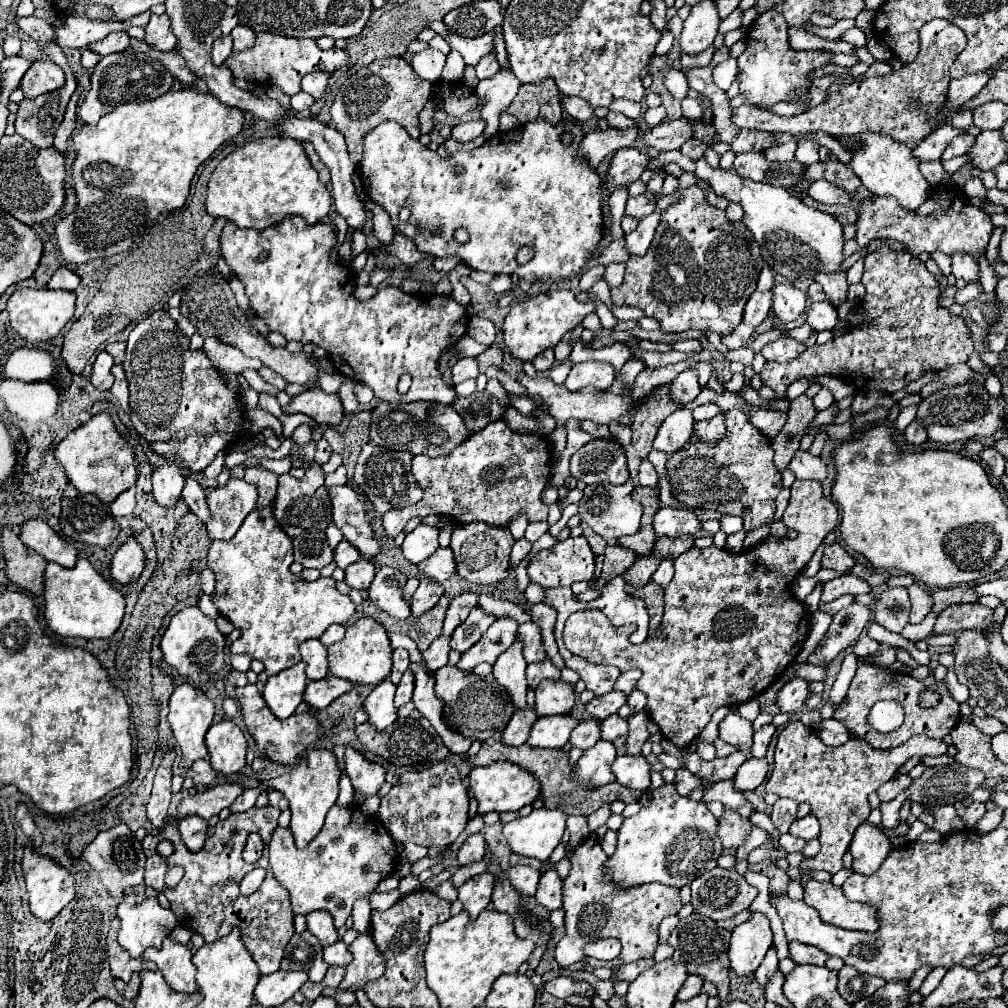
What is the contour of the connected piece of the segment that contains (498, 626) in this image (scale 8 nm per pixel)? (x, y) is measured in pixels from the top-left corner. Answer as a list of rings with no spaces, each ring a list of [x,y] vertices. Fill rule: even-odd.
[[[496,619],[488,631],[484,633],[484,637],[472,645],[460,659],[458,669],[462,671],[472,671],[478,663],[494,663],[512,643],[514,637],[518,633],[518,623],[514,619]]]

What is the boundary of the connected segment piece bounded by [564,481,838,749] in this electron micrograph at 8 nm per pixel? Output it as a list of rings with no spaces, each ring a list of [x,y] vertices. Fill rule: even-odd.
[[[794,481],[790,491],[790,505],[784,511],[782,521],[786,527],[796,529],[798,537],[778,539],[770,535],[752,547],[752,553],[746,549],[734,555],[726,549],[718,549],[716,545],[706,549],[692,547],[690,551],[682,553],[678,559],[674,559],[674,579],[664,589],[664,617],[660,629],[642,645],[632,645],[626,641],[626,635],[620,633],[620,629],[614,627],[608,617],[596,609],[578,611],[566,621],[564,645],[574,655],[590,663],[614,665],[620,671],[642,671],[636,689],[648,697],[646,711],[660,727],[664,737],[680,749],[698,737],[718,707],[746,703],[778,681],[784,669],[794,663],[802,643],[806,641],[812,613],[788,591],[788,585],[806,567],[824,537],[836,527],[838,509],[830,499],[824,497],[822,485],[818,481]]]

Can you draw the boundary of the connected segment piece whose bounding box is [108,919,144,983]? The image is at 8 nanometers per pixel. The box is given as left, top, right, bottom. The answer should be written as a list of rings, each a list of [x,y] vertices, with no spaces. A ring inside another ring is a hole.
[[[114,919],[110,925],[110,933],[108,933],[108,959],[110,959],[112,975],[128,983],[134,971],[142,971],[144,959],[132,959],[130,953],[118,945],[116,941],[118,931],[120,931],[120,921]]]

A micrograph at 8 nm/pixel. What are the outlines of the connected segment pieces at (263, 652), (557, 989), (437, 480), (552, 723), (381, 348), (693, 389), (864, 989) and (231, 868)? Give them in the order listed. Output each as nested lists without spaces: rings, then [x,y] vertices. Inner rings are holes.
[[[272,505],[254,509],[232,539],[212,541],[208,567],[216,575],[214,607],[242,631],[242,637],[230,647],[232,655],[250,653],[266,665],[268,675],[278,675],[302,659],[298,651],[302,641],[318,639],[332,623],[348,623],[354,615],[354,603],[336,589],[332,577],[308,583],[290,573],[292,539],[276,525]]]
[[[566,975],[556,977],[550,983],[546,983],[544,991],[550,993],[550,995],[554,995],[554,997],[560,997],[560,999],[566,999],[570,995],[580,995],[580,997],[588,997],[588,999],[594,997],[594,989],[590,987],[590,983],[578,981],[578,979],[566,977]]]
[[[502,419],[468,437],[448,457],[432,459],[428,455],[416,455],[412,473],[424,497],[416,505],[388,511],[382,517],[386,535],[394,539],[416,515],[446,515],[456,523],[484,521],[494,527],[506,527],[518,513],[526,513],[530,523],[546,521],[548,507],[540,501],[540,493],[548,485],[550,463],[552,447],[548,437],[516,433]]]
[[[572,715],[540,717],[530,731],[528,745],[540,749],[562,749],[568,743],[568,737],[576,723],[578,721]]]
[[[286,217],[284,221],[272,225],[272,227],[266,227],[262,231],[258,229],[240,229],[236,227],[234,223],[228,223],[224,229],[222,229],[222,237],[220,237],[220,245],[222,245],[222,255],[226,259],[226,263],[230,265],[232,273],[244,283],[246,287],[246,297],[250,299],[250,307],[254,309],[254,313],[266,321],[266,325],[272,329],[272,331],[280,331],[288,341],[294,339],[294,341],[300,341],[300,343],[312,343],[312,345],[318,345],[322,349],[326,349],[326,353],[332,357],[332,363],[336,365],[336,369],[340,373],[344,373],[346,377],[350,377],[352,381],[360,381],[360,383],[366,383],[372,391],[374,391],[374,397],[378,401],[388,401],[388,403],[412,403],[412,401],[432,401],[432,403],[442,403],[442,405],[452,405],[456,401],[456,391],[452,385],[444,383],[440,371],[438,371],[438,359],[440,359],[440,353],[446,349],[446,347],[454,347],[458,343],[458,339],[462,335],[466,335],[466,329],[468,329],[468,311],[464,305],[456,303],[450,295],[422,295],[422,293],[406,293],[402,291],[400,287],[384,287],[384,291],[378,291],[376,297],[372,297],[370,301],[358,301],[354,297],[354,289],[356,289],[356,281],[354,281],[354,271],[344,265],[344,263],[332,263],[330,261],[330,251],[334,249],[336,245],[336,233],[332,231],[332,225],[320,221],[316,225],[308,225],[302,217]],[[260,253],[268,253],[268,257],[264,261],[258,261],[258,255]],[[408,373],[412,377],[412,387],[408,389],[406,395],[400,395],[396,391],[396,385],[398,385],[398,379]]]
[[[686,369],[682,371],[672,383],[670,383],[670,395],[672,401],[686,405],[690,401],[694,401],[698,397],[698,393],[702,391],[700,383],[698,383],[698,371],[696,369]]]
[[[844,965],[838,971],[838,993],[848,1001],[848,1003],[856,1003],[864,997],[870,997],[872,993],[876,993],[886,981],[882,977],[874,977],[874,975],[866,975],[856,971],[850,965]]]
[[[270,805],[264,809],[252,807],[246,813],[232,813],[226,821],[220,821],[216,827],[208,829],[204,849],[198,853],[188,851],[188,847],[180,839],[176,819],[168,819],[158,833],[148,833],[142,841],[146,853],[146,885],[168,897],[170,909],[172,913],[176,913],[178,923],[202,935],[206,943],[214,943],[228,935],[234,927],[238,927],[242,933],[242,941],[254,955],[254,961],[258,963],[262,975],[270,975],[280,969],[284,949],[294,935],[294,913],[290,909],[288,891],[270,873],[254,895],[244,897],[240,893],[242,877],[254,869],[254,865],[248,865],[242,859],[242,849],[250,833],[260,833],[264,843],[270,843],[270,837],[278,827],[278,815],[280,809],[274,809]],[[160,841],[170,841],[174,845],[174,853],[170,857],[158,855],[156,845]],[[174,865],[182,865],[186,869],[186,875],[176,887],[170,889],[164,885],[164,875]]]

